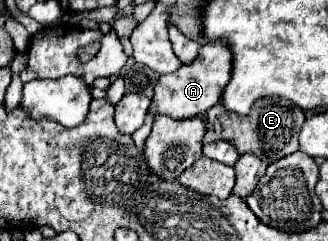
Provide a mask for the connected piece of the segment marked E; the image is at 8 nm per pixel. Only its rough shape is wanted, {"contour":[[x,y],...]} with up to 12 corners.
{"contour":[[257,99],[249,115],[219,101],[203,143],[223,139],[273,163],[299,151],[303,111],[289,99]]}

